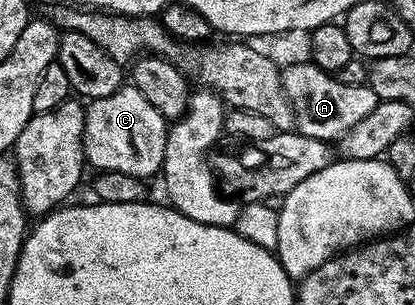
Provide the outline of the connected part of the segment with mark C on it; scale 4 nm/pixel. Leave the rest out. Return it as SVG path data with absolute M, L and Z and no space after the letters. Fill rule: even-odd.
M127 83L104 98L92 100L86 106L83 156L95 171L121 171L142 179L151 179L163 168L168 121L137 91Z

